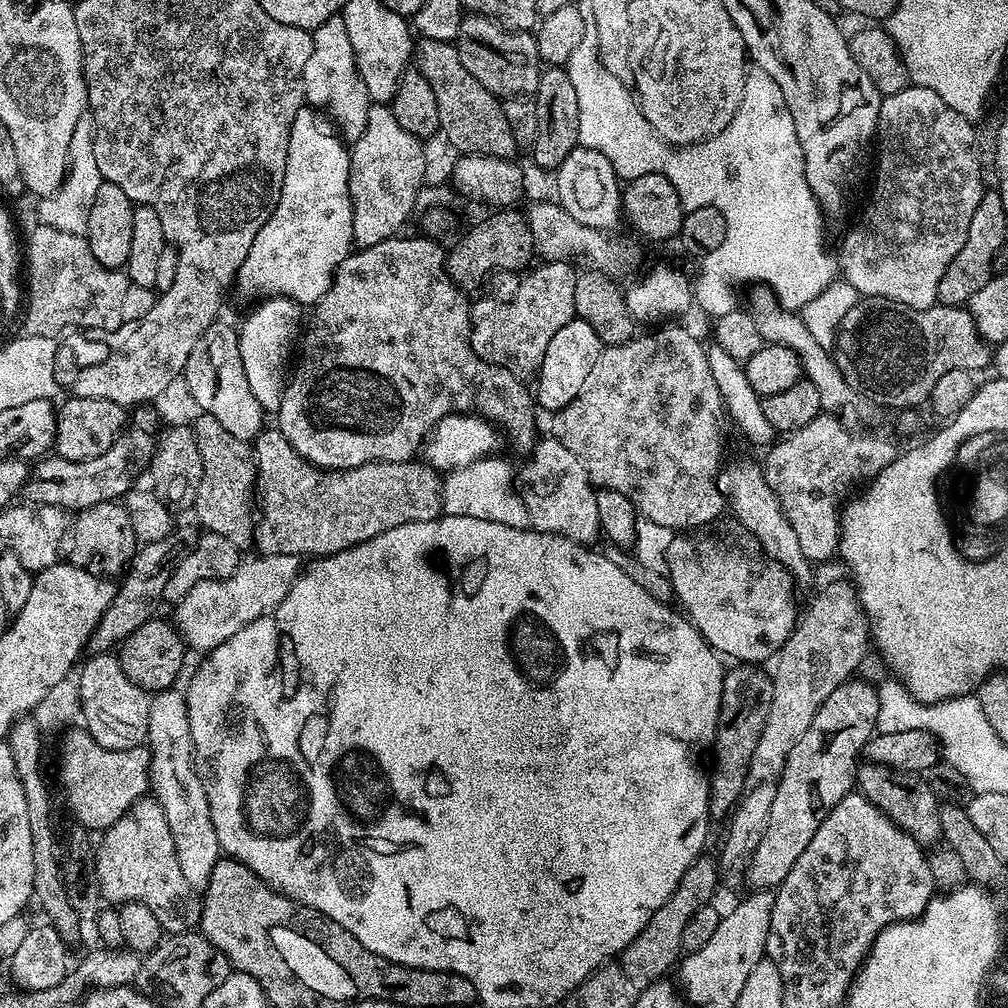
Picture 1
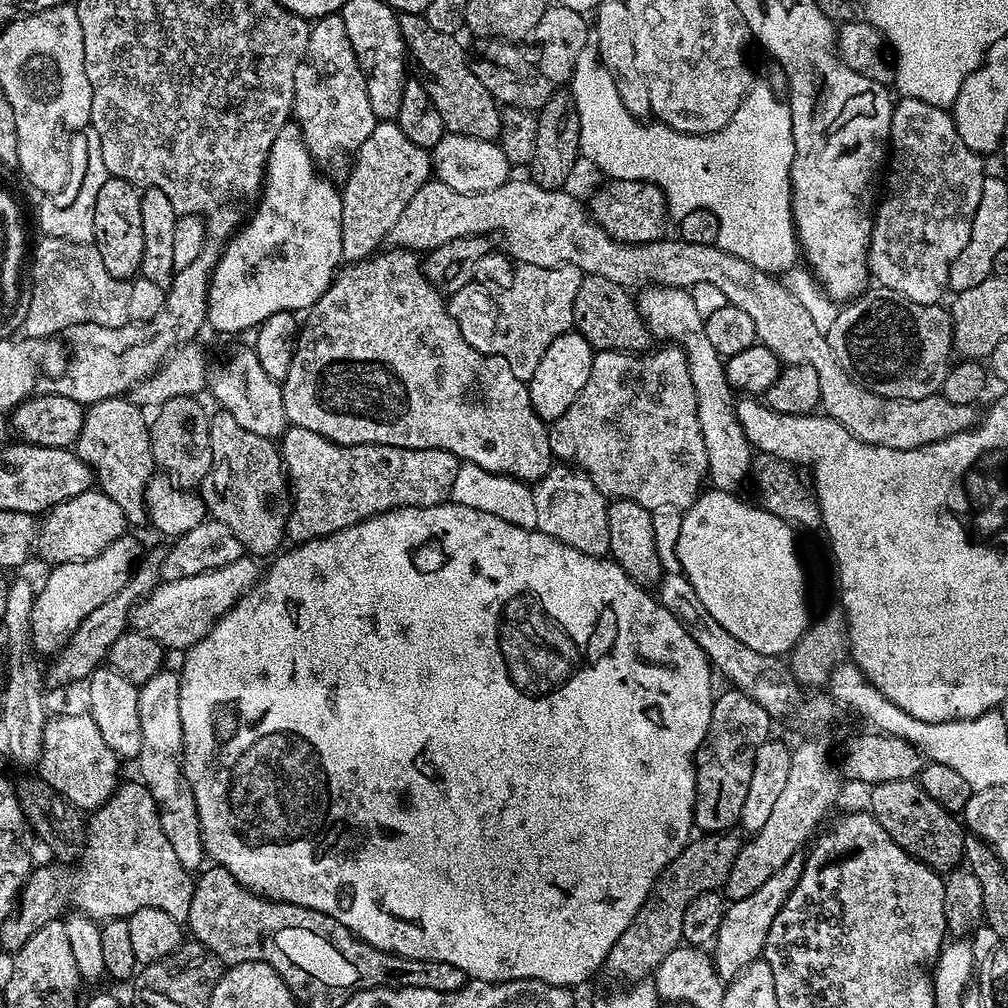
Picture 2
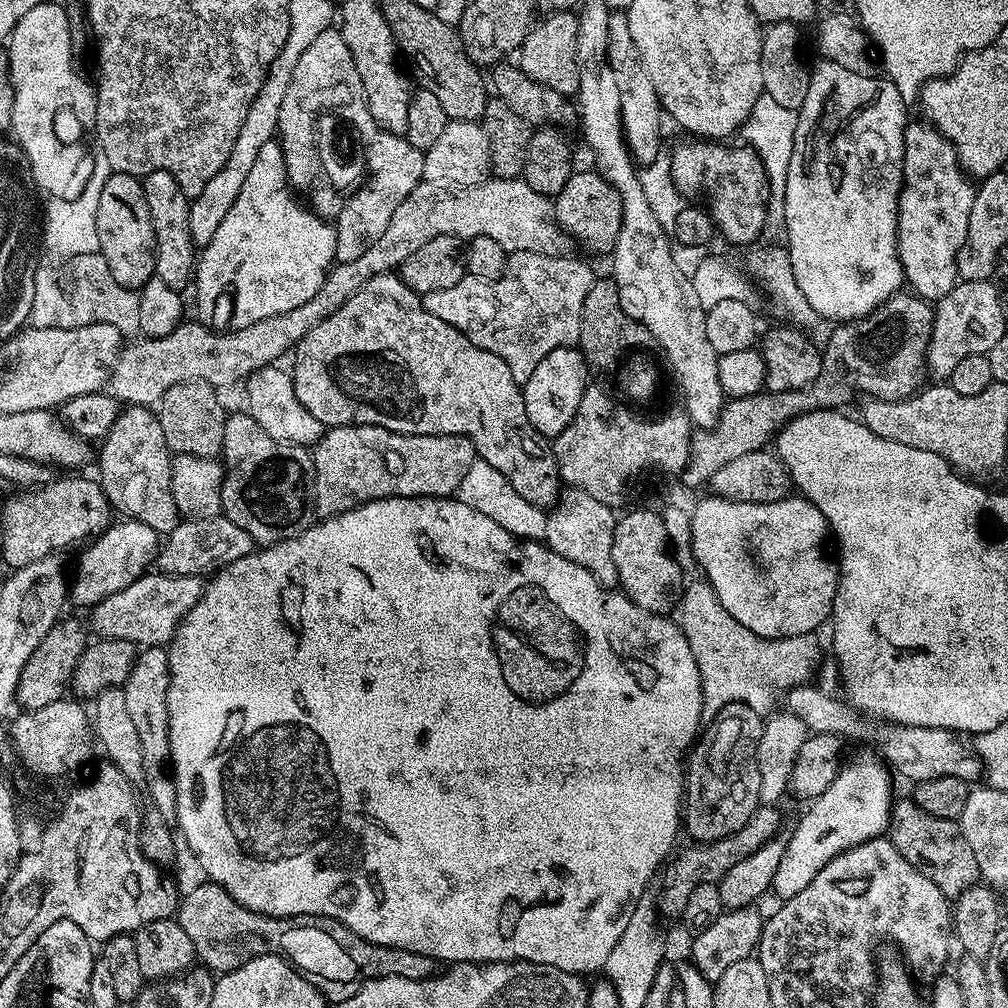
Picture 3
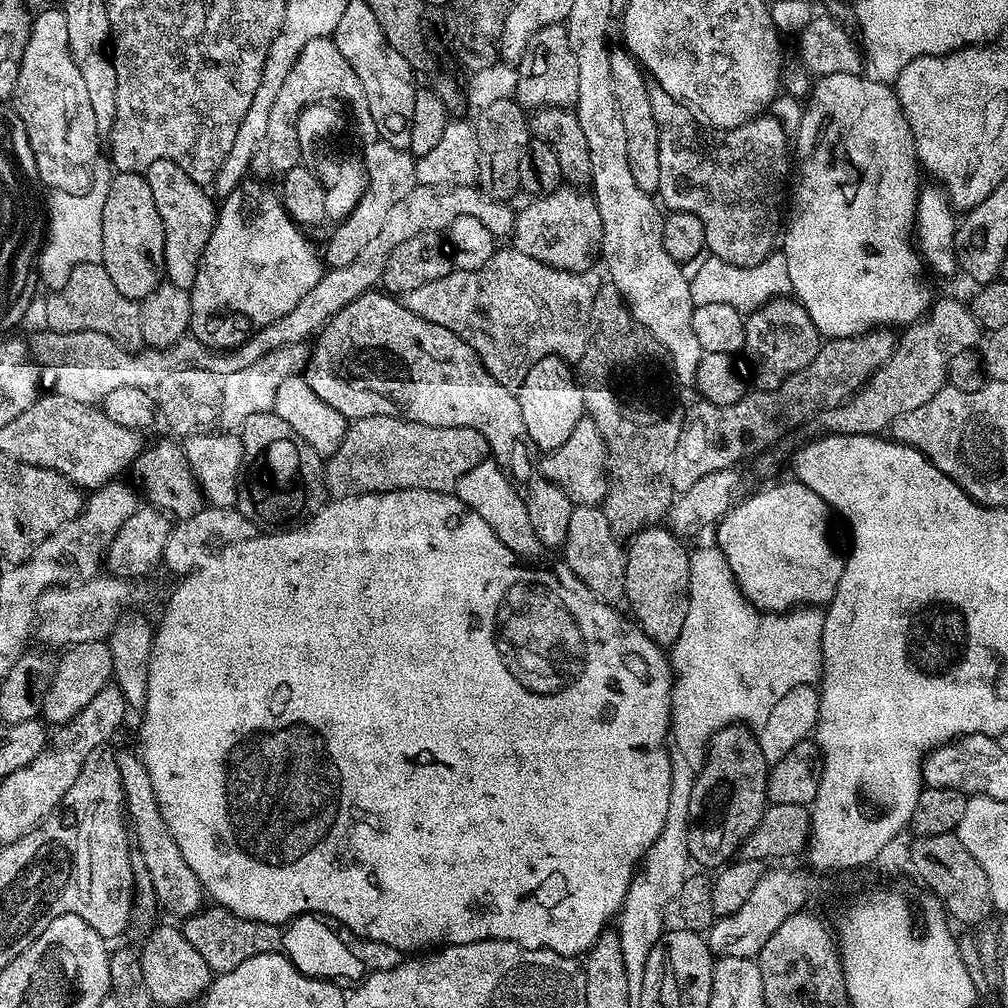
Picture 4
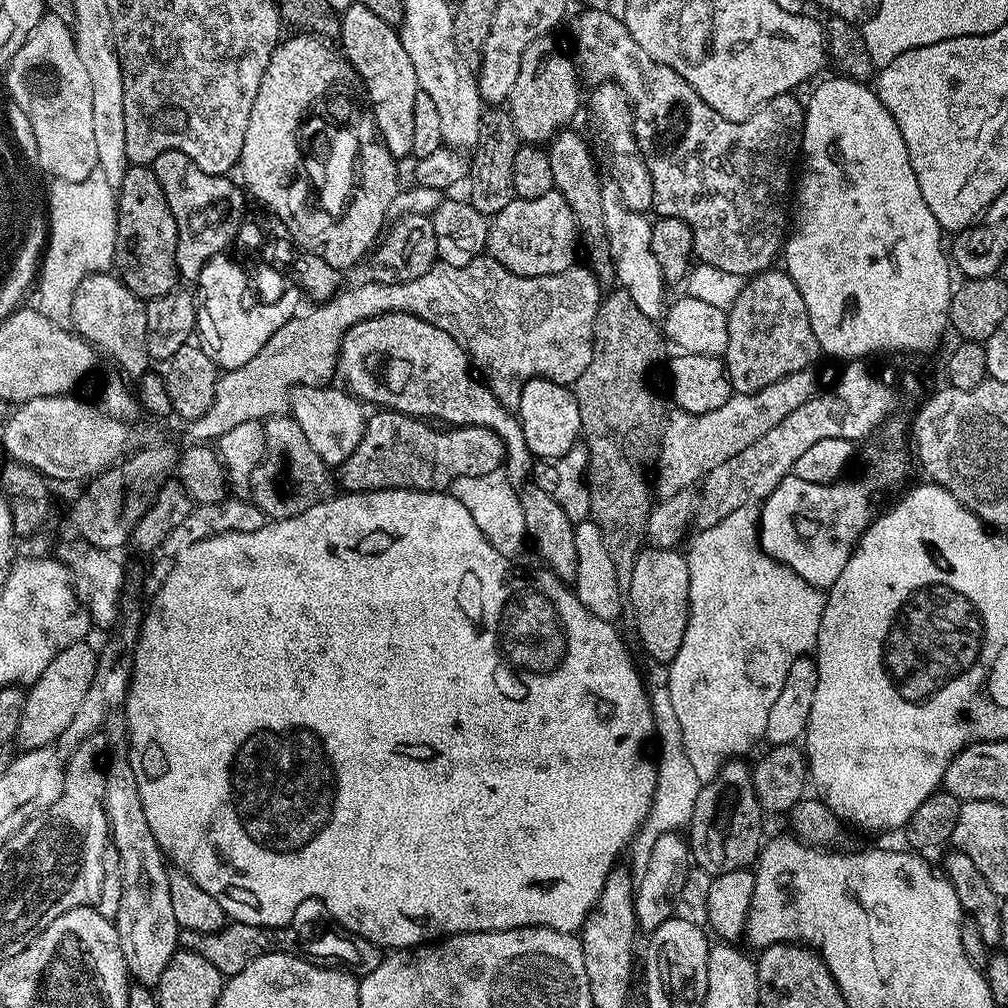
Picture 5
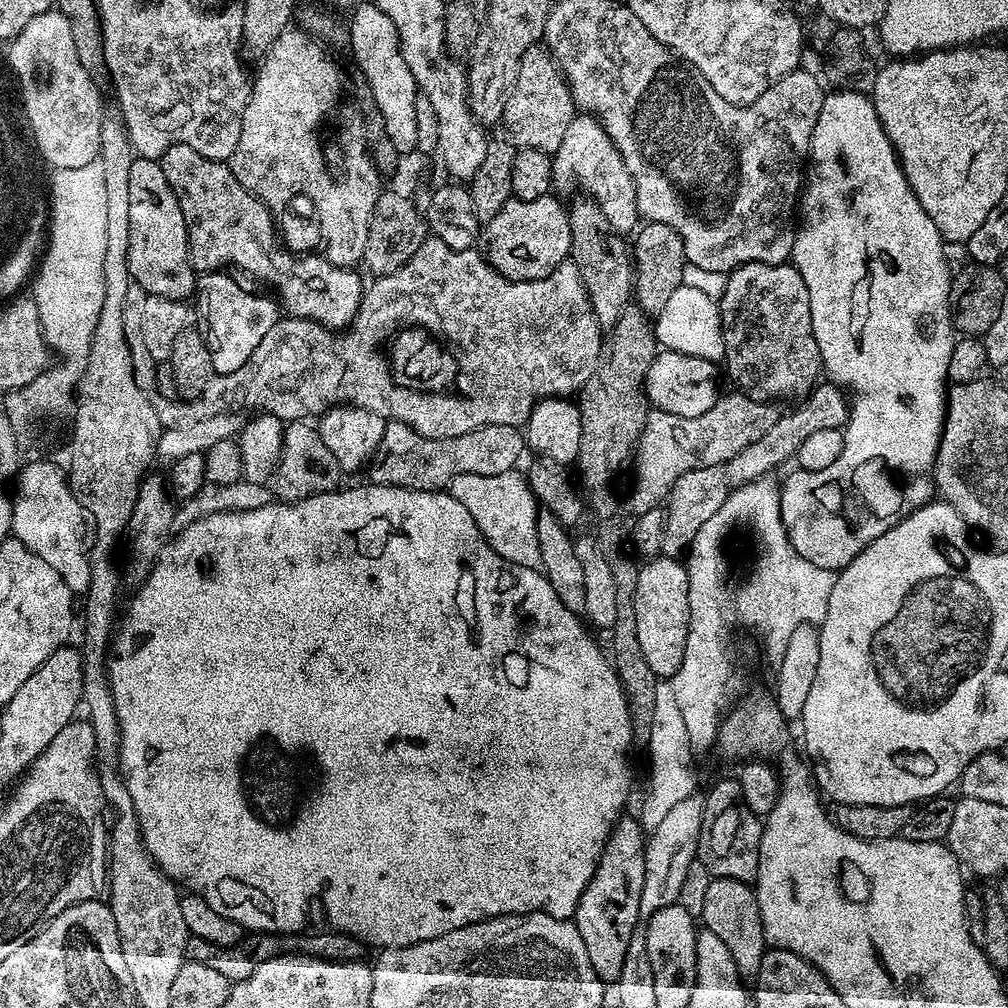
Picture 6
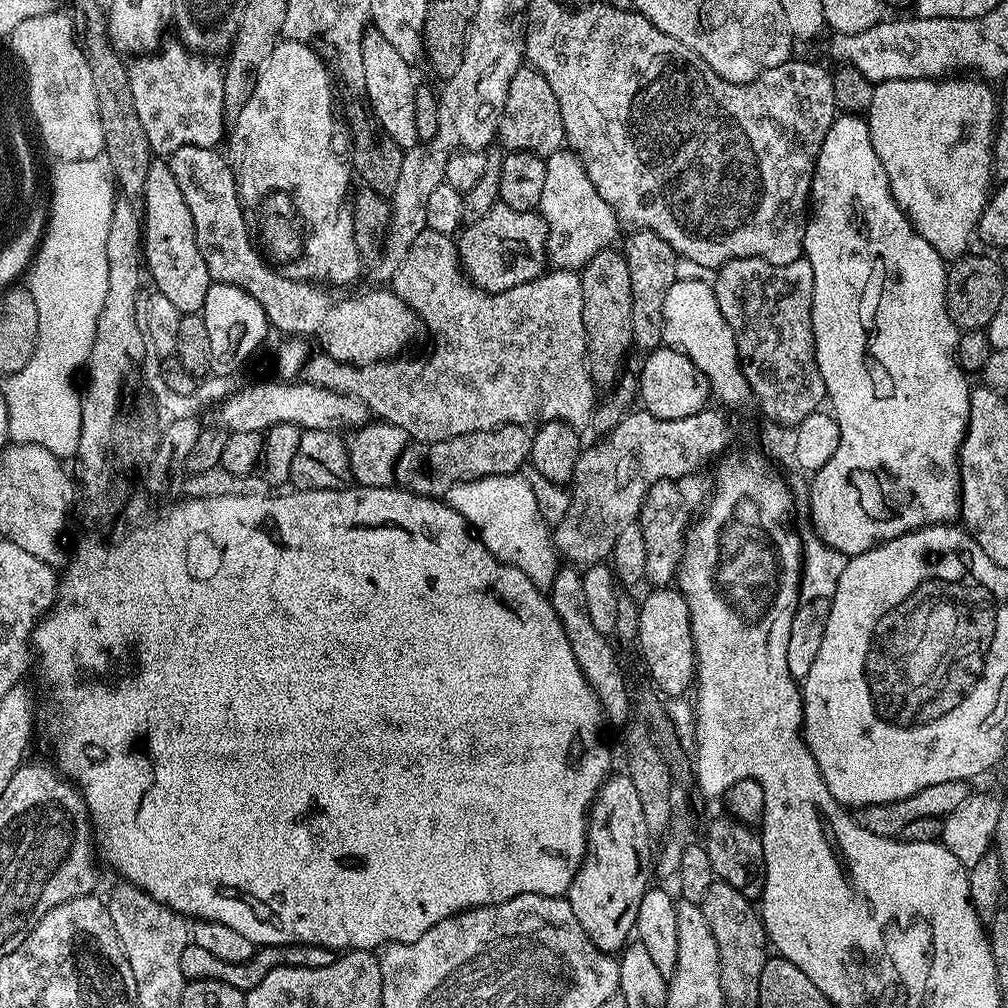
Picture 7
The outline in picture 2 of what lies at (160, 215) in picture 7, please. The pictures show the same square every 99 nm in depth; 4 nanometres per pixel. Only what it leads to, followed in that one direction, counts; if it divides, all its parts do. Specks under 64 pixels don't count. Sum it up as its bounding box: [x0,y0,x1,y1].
[91,178,146,281]

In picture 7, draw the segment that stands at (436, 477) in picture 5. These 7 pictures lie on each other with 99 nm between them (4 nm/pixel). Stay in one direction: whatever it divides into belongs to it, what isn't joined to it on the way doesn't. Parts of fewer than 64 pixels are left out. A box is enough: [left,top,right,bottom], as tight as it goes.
[395,424,532,497]

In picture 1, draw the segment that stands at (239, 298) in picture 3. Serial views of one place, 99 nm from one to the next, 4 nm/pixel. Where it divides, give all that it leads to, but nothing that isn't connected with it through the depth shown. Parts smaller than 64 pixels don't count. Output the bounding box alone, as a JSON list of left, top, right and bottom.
[235,106,354,306]

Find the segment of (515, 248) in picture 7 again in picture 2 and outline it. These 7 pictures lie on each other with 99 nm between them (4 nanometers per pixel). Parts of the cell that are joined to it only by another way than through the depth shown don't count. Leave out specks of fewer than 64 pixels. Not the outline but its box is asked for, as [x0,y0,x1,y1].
[587,180,670,244]

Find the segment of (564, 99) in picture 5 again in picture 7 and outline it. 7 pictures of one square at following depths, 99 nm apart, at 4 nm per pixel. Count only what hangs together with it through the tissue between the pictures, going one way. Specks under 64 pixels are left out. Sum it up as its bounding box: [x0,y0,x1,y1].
[496,66,566,158]

